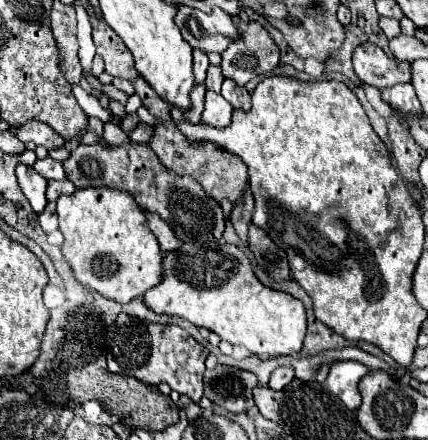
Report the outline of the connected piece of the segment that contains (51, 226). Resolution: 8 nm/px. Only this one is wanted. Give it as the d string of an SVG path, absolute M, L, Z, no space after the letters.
M48 203L46 209L38 215L40 227L44 233L52 233L58 229L58 219L56 219L56 203Z

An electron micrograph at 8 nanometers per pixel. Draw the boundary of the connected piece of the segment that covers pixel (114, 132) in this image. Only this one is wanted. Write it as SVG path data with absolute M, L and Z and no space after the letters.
M106 122L104 125L102 139L108 143L108 145L122 145L122 143L128 143L128 135L120 129L120 125L114 125L112 122Z

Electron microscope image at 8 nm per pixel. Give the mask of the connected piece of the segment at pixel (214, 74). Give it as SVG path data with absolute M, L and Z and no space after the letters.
M210 65L208 67L208 77L204 81L204 85L216 93L220 93L220 85L224 81L224 75L222 75L222 69L218 65Z

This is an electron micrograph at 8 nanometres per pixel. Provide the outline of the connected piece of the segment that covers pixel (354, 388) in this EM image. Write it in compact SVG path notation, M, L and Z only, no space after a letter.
M340 361L330 367L330 375L326 379L326 387L330 393L338 395L348 409L360 407L360 391L358 383L370 369L366 365L360 365L358 361Z

